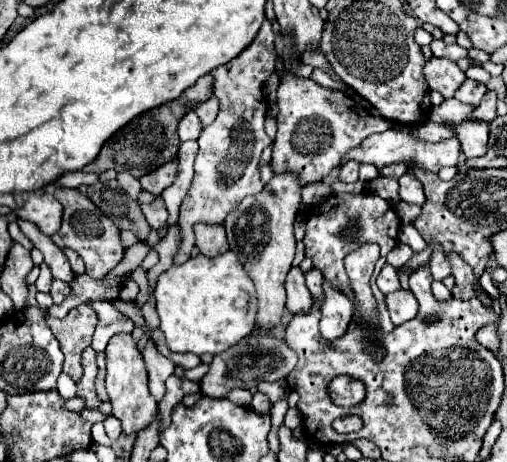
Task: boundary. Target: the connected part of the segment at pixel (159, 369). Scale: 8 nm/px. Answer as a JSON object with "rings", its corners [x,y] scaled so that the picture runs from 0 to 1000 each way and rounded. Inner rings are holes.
{"rings":[[[302,745],[282,753],[282,779],[294,805],[294,848],[310,870],[318,870],[325,857],[325,823],[341,810],[345,788],[329,779]]]}

